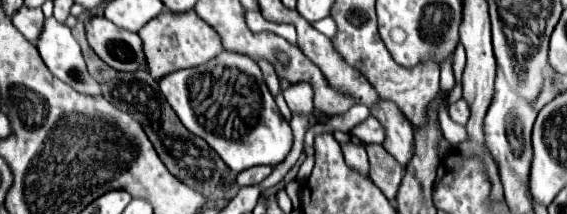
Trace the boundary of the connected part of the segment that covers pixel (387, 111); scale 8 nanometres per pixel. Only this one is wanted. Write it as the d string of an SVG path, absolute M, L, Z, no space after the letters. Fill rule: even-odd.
M382 100L371 109L371 115L385 128L386 136L383 147L403 168L409 164L413 158L413 130L409 120L400 112L400 110L388 100Z

